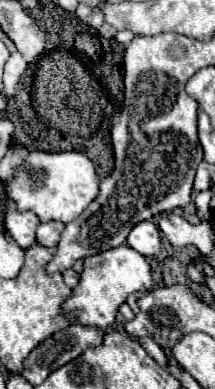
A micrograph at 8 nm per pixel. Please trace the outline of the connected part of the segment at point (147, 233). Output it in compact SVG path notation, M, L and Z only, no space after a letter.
M140 221L128 233L128 241L126 243L132 249L136 249L138 253L142 253L144 257L154 257L160 251L160 245L162 245L160 243L160 229L152 221Z

